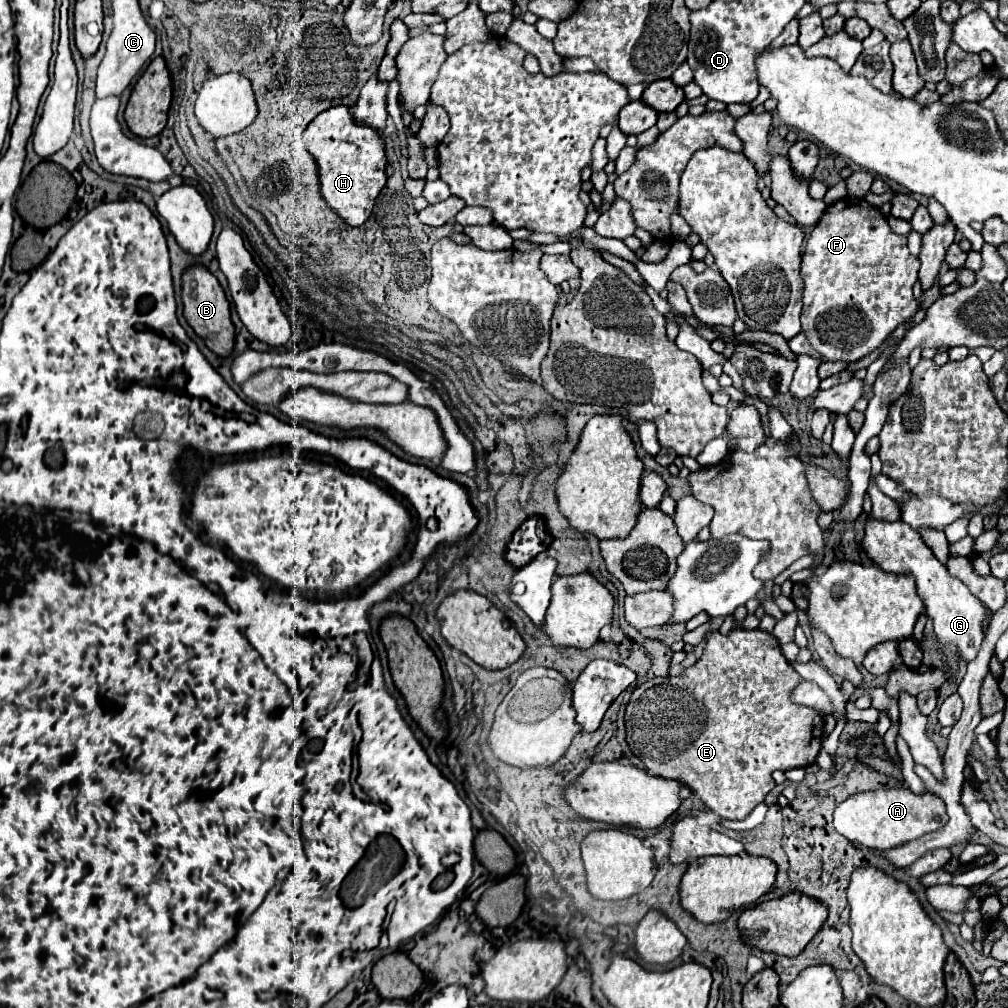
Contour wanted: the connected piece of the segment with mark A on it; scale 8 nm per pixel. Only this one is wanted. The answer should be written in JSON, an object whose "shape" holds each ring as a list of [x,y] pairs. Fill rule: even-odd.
{"shape":[[[880,788],[874,792],[862,792],[848,796],[834,810],[834,828],[852,842],[858,842],[876,850],[890,850],[916,840],[928,832],[942,828],[948,822],[946,804],[940,796],[932,792],[914,794],[912,790],[900,788]]]}

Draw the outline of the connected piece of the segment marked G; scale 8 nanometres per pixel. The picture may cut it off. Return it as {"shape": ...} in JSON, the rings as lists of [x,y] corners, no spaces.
{"shape":[[[868,518],[862,550],[884,572],[912,574],[916,580],[916,592],[926,606],[926,614],[934,622],[934,634],[940,646],[952,646],[956,650],[956,656],[966,662],[976,658],[976,652],[984,640],[984,620],[990,616],[990,610],[976,596],[972,596],[964,582],[948,574],[946,566],[924,544],[916,530],[902,522],[882,522]]]}

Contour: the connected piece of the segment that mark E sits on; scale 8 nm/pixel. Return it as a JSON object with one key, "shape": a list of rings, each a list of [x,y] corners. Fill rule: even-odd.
{"shape":[[[732,630],[728,636],[722,636],[720,632],[710,632],[708,634],[708,642],[704,648],[702,658],[682,670],[678,676],[666,676],[666,678],[652,678],[648,682],[644,682],[642,686],[638,686],[630,698],[630,704],[626,706],[626,742],[630,744],[630,748],[634,750],[636,756],[642,758],[642,762],[646,764],[648,774],[654,776],[664,776],[664,778],[674,778],[674,780],[684,780],[686,786],[690,786],[694,790],[696,796],[702,798],[702,802],[716,812],[718,816],[726,818],[726,820],[744,820],[760,802],[764,802],[766,794],[776,786],[772,772],[774,770],[792,770],[792,768],[800,768],[800,766],[810,766],[816,762],[818,752],[822,750],[822,734],[824,734],[824,714],[808,708],[808,706],[800,706],[794,704],[790,700],[790,690],[800,682],[798,672],[788,664],[788,660],[784,658],[778,640],[762,630]]]}

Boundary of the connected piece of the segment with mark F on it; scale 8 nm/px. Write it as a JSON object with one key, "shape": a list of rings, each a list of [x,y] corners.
{"shape":[[[844,196],[842,200],[830,204],[808,236],[802,252],[800,276],[804,282],[804,308],[800,320],[810,346],[826,360],[846,362],[856,362],[876,350],[898,324],[906,322],[920,310],[912,294],[912,286],[918,278],[918,266],[918,258],[908,252],[906,236],[894,234],[878,208],[852,196]]]}

